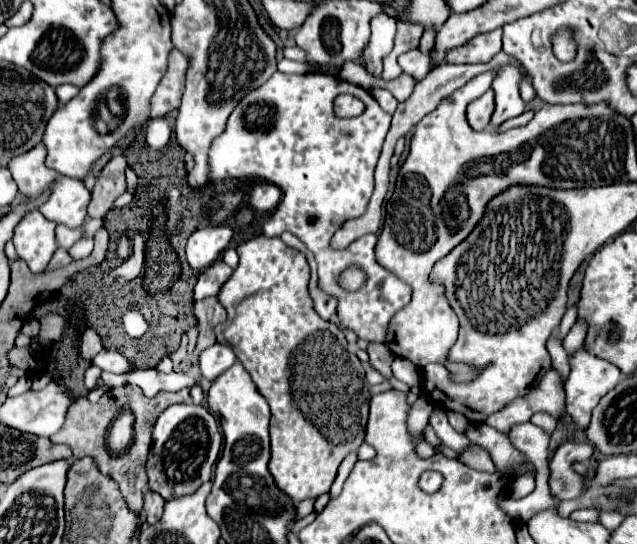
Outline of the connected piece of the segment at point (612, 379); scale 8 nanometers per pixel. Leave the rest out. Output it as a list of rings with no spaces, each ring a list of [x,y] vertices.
[[[579,347],[571,357],[569,357],[569,365],[571,365],[571,373],[565,381],[565,393],[567,393],[567,413],[573,417],[573,421],[585,429],[589,425],[589,419],[591,419],[591,411],[593,407],[599,403],[599,399],[611,391],[619,381],[621,381],[621,371],[617,365],[605,361],[605,359],[599,359],[597,355],[589,353],[585,347]]]

